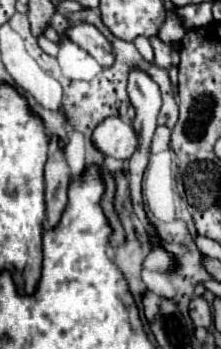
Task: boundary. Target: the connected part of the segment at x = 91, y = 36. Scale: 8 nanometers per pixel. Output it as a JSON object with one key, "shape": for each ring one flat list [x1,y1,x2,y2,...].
{"shape":[[77,23,67,27,65,31,67,39,71,39,75,45,85,49,99,65,109,67,113,63,113,51,111,43,89,23]]}

